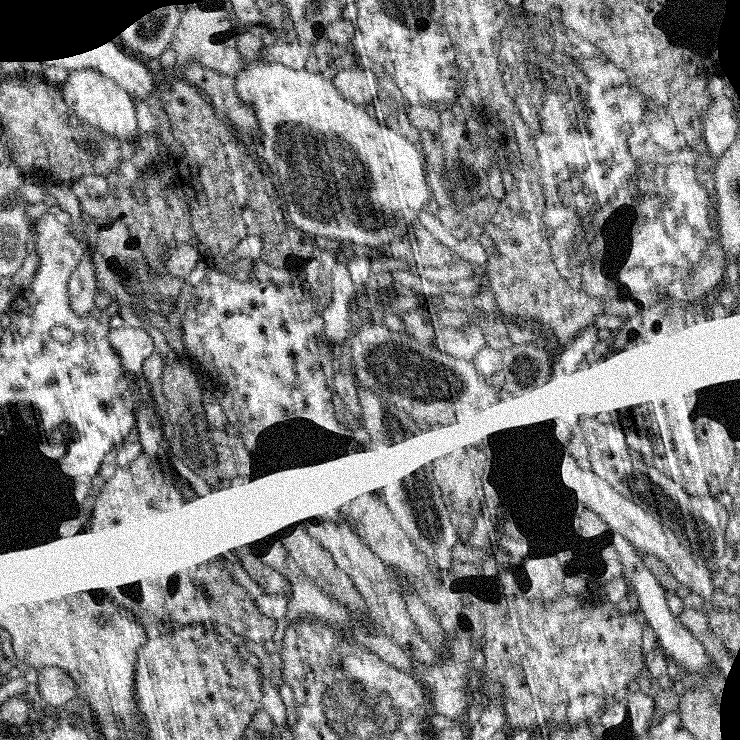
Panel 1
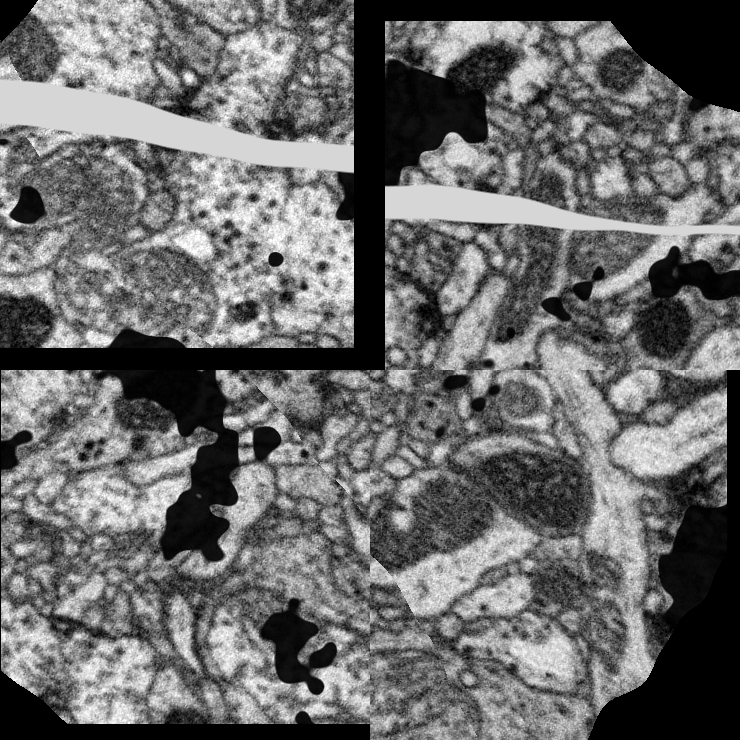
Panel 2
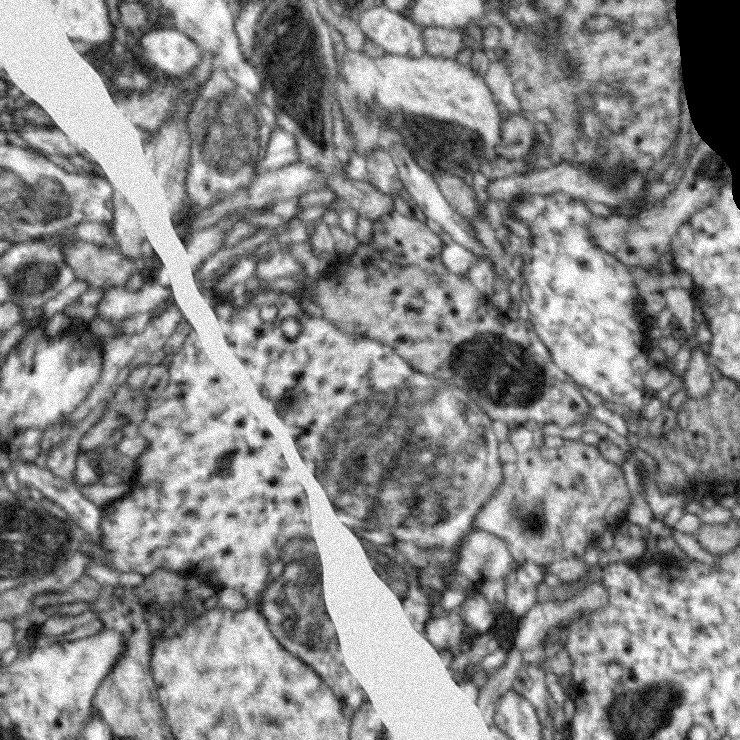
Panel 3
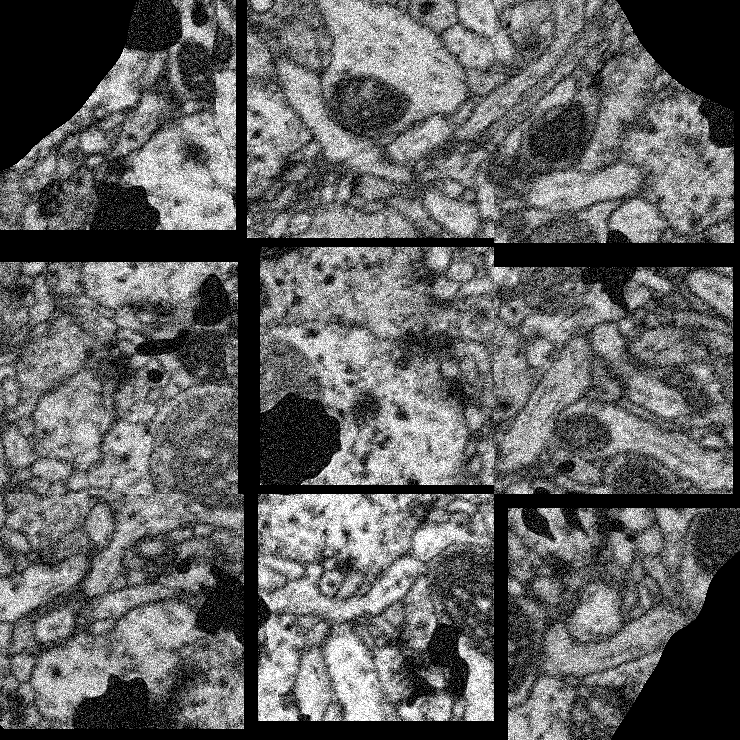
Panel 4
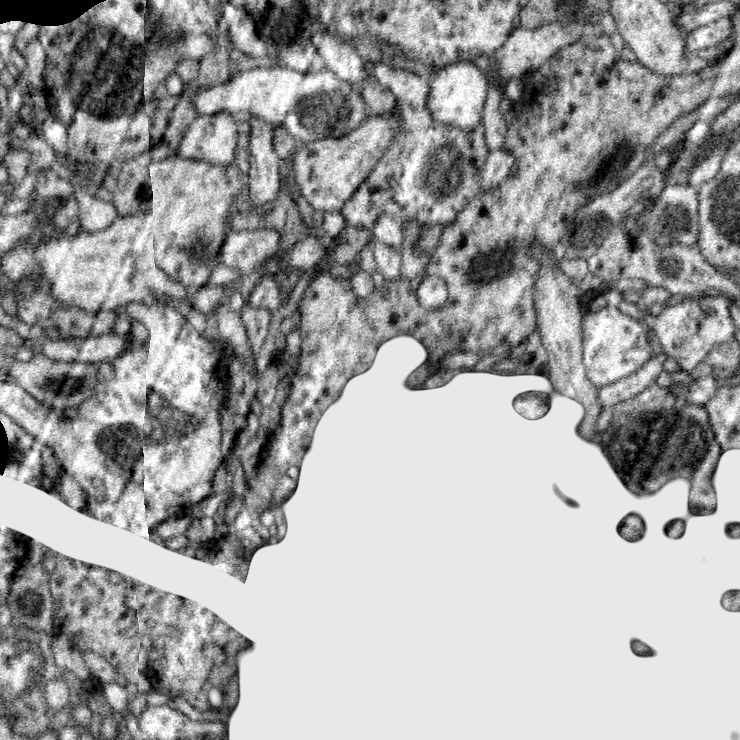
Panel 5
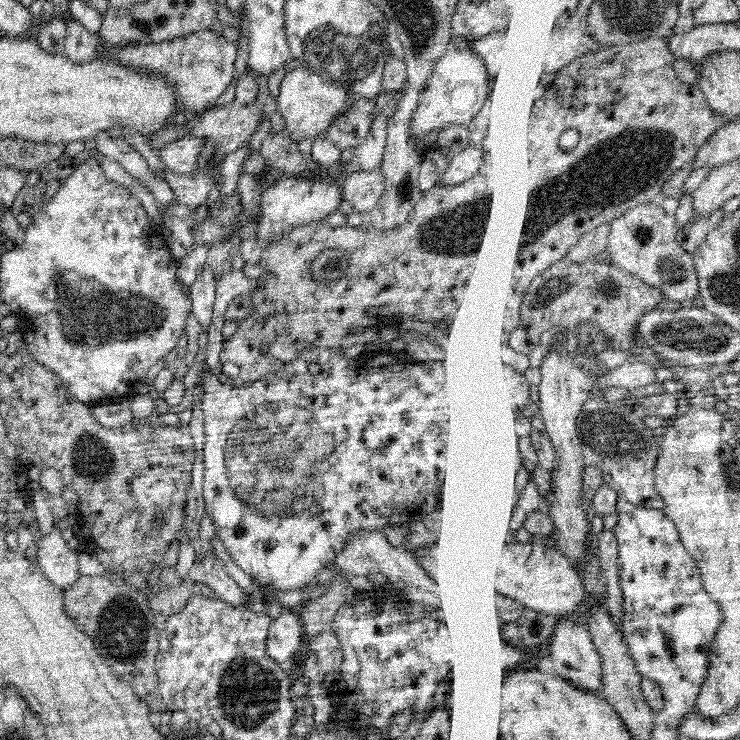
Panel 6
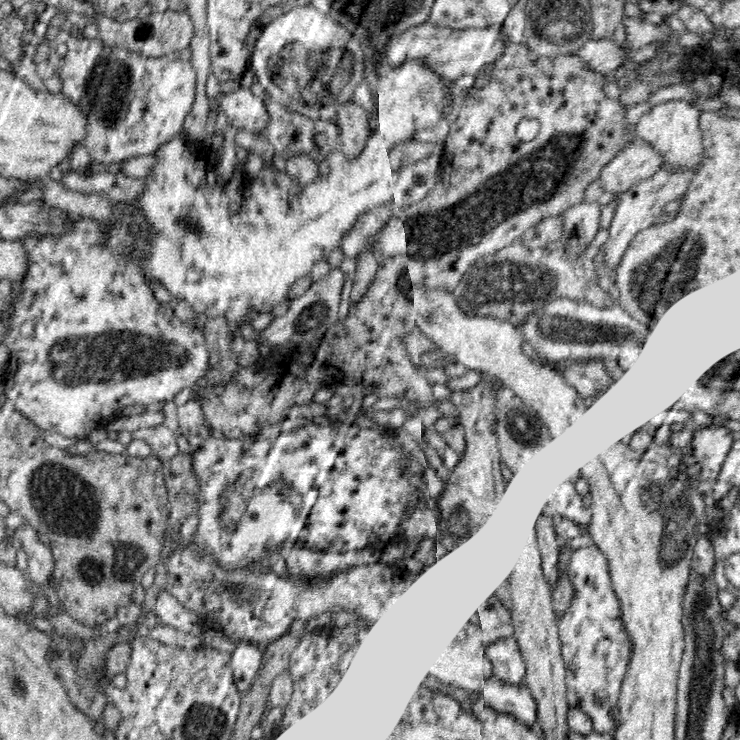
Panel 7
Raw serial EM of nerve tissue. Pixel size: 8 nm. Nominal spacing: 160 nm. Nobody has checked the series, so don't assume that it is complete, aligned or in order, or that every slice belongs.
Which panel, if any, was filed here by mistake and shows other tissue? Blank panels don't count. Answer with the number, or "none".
none

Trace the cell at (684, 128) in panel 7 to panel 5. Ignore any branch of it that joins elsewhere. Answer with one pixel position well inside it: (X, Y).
(645, 22)

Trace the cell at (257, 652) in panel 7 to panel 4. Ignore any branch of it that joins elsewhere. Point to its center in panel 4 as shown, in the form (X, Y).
(9, 599)

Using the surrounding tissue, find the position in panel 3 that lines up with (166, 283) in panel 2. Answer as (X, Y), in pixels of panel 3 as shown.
(365, 466)

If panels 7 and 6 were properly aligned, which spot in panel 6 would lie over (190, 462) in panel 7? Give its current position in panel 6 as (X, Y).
(213, 419)

